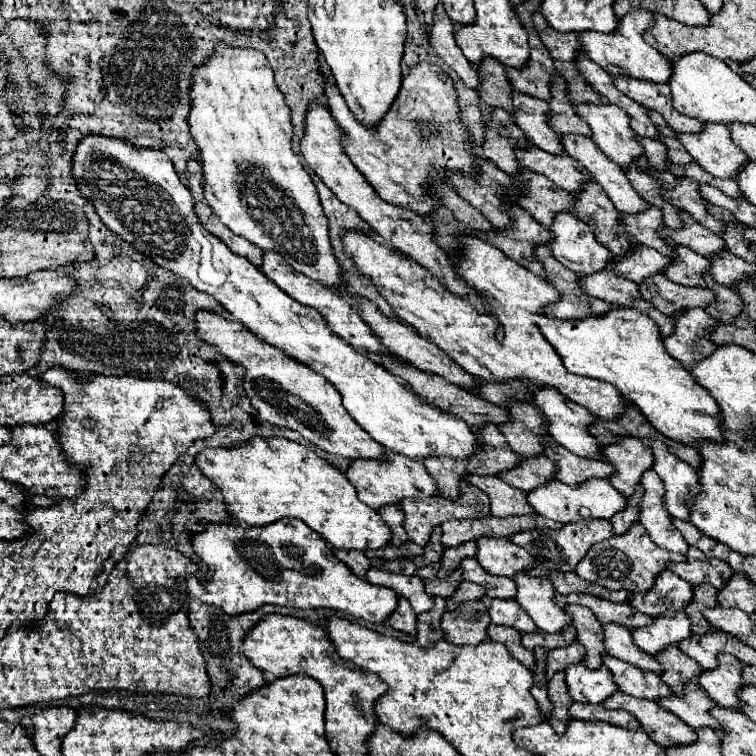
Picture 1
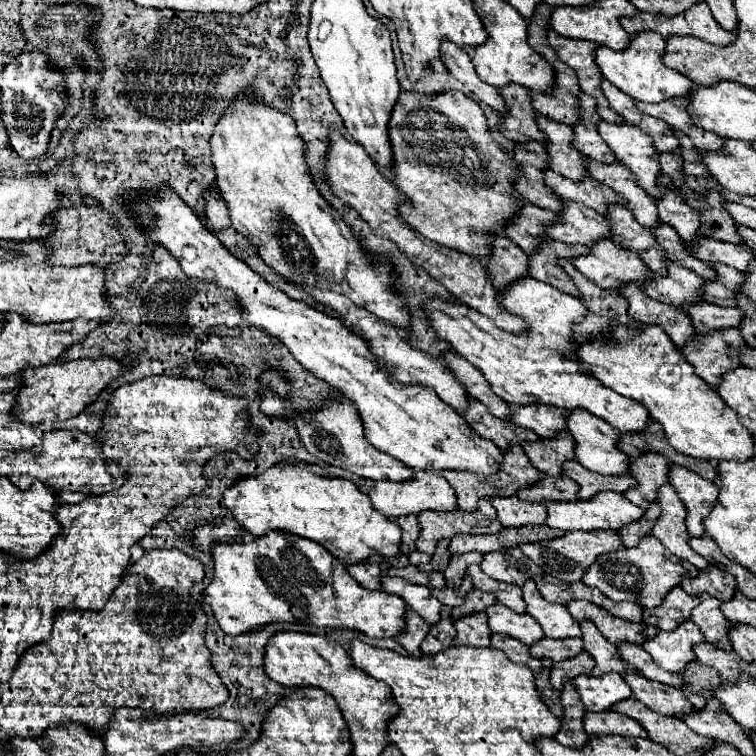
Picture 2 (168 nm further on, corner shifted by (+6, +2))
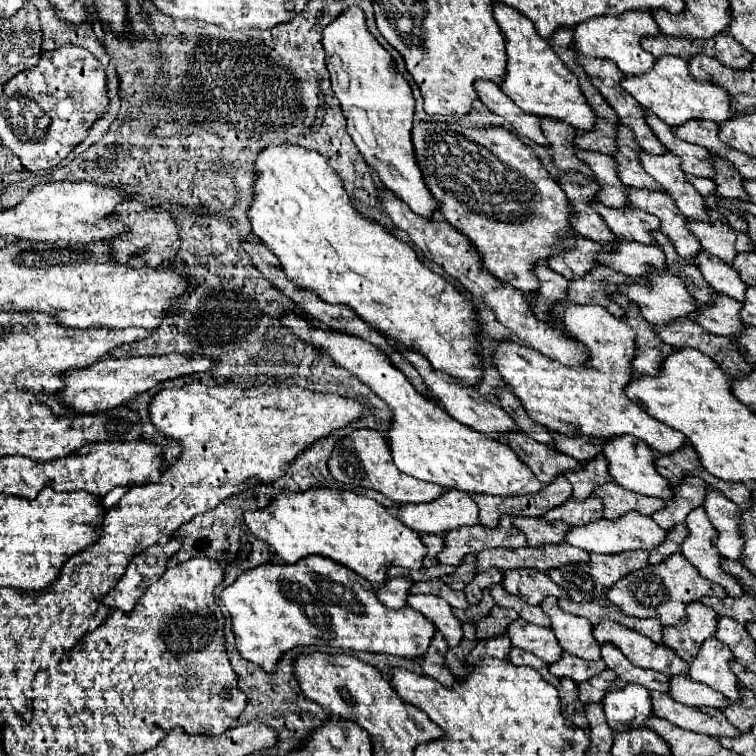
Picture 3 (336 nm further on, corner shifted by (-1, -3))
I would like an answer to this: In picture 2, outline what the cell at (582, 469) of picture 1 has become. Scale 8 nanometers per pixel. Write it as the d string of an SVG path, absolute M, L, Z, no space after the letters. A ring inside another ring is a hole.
M567 461L563 465L563 471L567 477L571 477L573 481L579 483L579 487L581 487L579 499L581 501L589 501L601 491L625 493L625 489L633 489L633 477L629 477L629 475L615 475L615 477L613 475L599 475L599 473L585 469L577 461Z

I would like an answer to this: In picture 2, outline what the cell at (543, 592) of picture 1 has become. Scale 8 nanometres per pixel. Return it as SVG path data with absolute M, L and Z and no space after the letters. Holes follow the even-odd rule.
M529 579L523 585L523 599L527 603L527 613L543 627L545 637L551 637L551 639L581 637L581 629L569 615L567 607L545 601L541 593L537 593L537 585L533 579Z

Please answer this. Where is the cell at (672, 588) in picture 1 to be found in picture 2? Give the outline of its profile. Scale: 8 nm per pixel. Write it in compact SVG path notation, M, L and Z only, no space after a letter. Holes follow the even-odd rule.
M675 587L673 593L669 593L661 607L645 609L643 611L643 623L653 625L661 631L671 631L681 625L681 621L687 621L691 617L691 611L699 605L699 597L687 595L681 587Z

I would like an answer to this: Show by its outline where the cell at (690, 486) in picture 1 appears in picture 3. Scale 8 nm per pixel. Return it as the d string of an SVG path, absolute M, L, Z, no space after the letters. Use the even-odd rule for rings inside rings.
M708 488L704 498L704 510L718 532L716 548L720 550L720 554L732 560L740 560L740 530L738 530L740 508L732 500L724 498L720 490Z

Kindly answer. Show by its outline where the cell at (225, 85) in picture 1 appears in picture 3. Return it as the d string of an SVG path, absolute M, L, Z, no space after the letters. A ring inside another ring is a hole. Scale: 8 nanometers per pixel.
M284 142L284 144L270 144L266 146L264 150L260 150L260 154L256 156L256 162L254 162L254 186L252 186L252 204L248 208L248 218L250 218L250 224L252 224L252 232L276 254L276 258L280 260L280 266L282 266L282 272L288 276L288 280L292 280L296 286L300 286L302 290L312 290L314 294L318 294L324 302L334 302L334 304L344 304L352 310L356 310L356 314L360 318L364 318L364 322L372 324L378 332L382 334L388 334L390 338L396 338L398 342L402 342L406 348L412 348L420 354L424 354L430 364L438 370L444 370L448 372L450 376L458 378L460 384L464 386L474 386L478 384L480 376L482 376L482 364L476 356L476 340L474 340L474 332L476 332L476 312L472 308L472 304L468 300L464 300L460 296L460 292L450 284L446 282L442 276L434 274L432 270L428 270L416 256L416 252L400 242L398 238L394 238L392 234L388 234L378 222L368 222L366 218L362 218L360 214L356 214L356 210L352 210L352 204L348 202L348 194L344 194L342 190L342 182L338 178L338 174L330 168L328 160L324 156L320 156L316 150L310 150L310 148L304 148L304 146L298 146L298 144L290 144L290 142Z

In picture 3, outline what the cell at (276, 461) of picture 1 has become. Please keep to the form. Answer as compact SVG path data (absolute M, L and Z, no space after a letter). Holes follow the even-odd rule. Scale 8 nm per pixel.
M312 488L304 492L278 490L266 508L244 512L244 522L258 540L264 540L270 546L270 550L282 556L282 560L288 564L298 562L300 558L310 554L320 554L354 570L356 574L364 576L372 584L382 584L386 580L386 570L390 566L420 570L422 558L426 556L426 548L414 530L404 526L376 500L350 490L334 490L334 488Z

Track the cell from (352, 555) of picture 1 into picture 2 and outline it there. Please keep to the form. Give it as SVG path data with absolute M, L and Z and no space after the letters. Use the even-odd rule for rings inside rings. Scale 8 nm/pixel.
M357 563L357 565L349 565L347 571L361 583L361 587L371 589L371 591L381 589L381 573L383 573L383 567L381 565Z

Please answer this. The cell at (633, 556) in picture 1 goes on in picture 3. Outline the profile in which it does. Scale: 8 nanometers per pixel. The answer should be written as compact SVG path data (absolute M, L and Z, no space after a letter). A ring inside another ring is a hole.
M680 552L670 554L656 566L648 564L646 568L626 574L624 578L616 580L606 592L606 598L624 614L638 618L658 618L664 626L674 626L674 622L680 622L684 618L684 606L688 602L700 600L702 596L726 596L726 592L718 584L702 578L700 572Z

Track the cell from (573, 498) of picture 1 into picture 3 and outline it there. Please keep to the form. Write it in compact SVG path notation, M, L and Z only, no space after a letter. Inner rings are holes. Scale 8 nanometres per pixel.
M628 512L624 516L620 516L616 522L614 520L606 520L606 518L600 518L600 520L594 520L594 522L588 522L584 526L572 526L564 540L572 546L578 546L582 550L588 550L588 552L598 552L598 554L618 554L618 552L624 552L624 550L636 550L636 548L642 548L642 550L652 550L656 544L660 544L664 540L664 530L660 526L656 526L656 522L652 522L650 516L644 516L640 512Z

